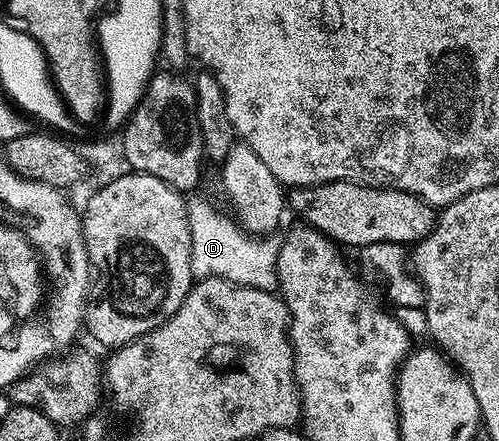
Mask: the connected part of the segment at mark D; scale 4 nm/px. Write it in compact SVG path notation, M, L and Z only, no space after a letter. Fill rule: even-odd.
M190 197L187 202L187 216L191 228L191 272L194 279L222 278L237 286L250 286L260 290L276 291L277 257L283 238L274 232L254 236L241 229L232 217L220 214L209 202Z

